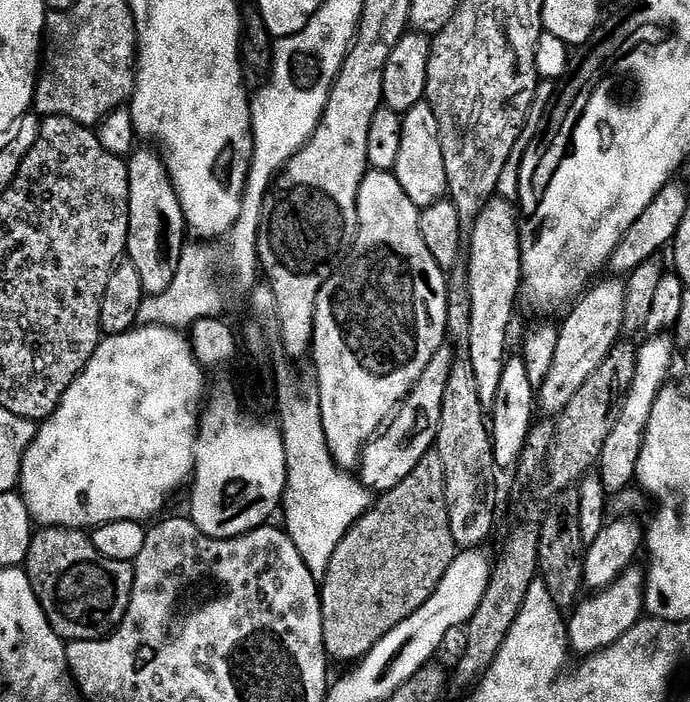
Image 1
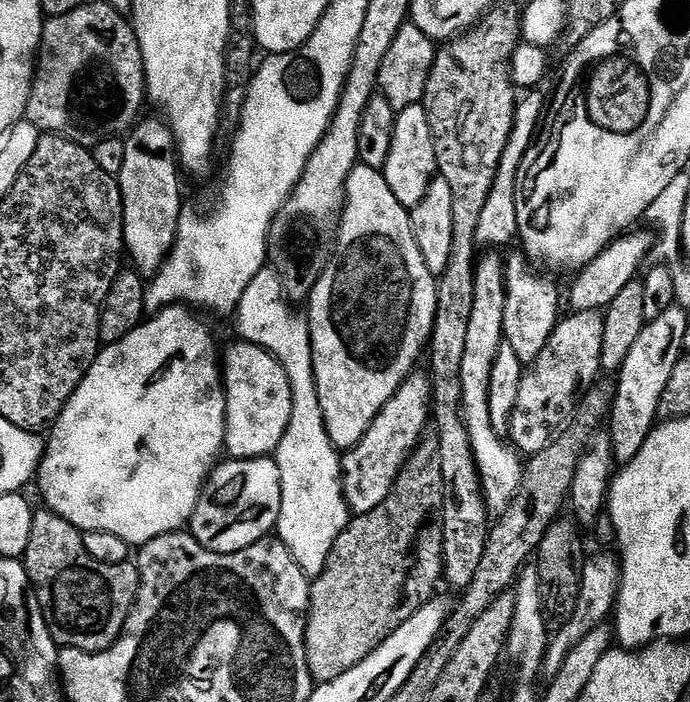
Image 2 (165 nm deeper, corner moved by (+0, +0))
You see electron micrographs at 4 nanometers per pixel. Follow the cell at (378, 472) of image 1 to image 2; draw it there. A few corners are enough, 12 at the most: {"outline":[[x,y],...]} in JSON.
{"outline":[[404,379],[343,453],[353,517],[386,502],[429,427],[432,381]]}

